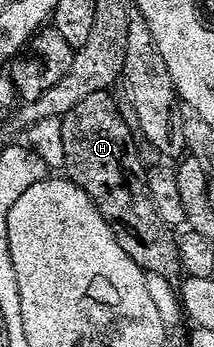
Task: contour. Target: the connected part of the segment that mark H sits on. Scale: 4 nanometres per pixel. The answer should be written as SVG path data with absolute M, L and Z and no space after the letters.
M103 89L95 91L87 95L87 99L79 99L79 103L75 103L75 107L71 107L71 111L67 111L61 118L64 172L68 180L75 182L93 200L99 215L103 215L103 219L111 227L119 247L123 247L123 251L127 251L127 255L135 259L138 267L146 273L163 275L169 285L176 286L183 277L178 234L167 223L163 223L163 219L159 219L159 211L155 211L155 203L149 194L146 166L139 159L131 131L127 123L123 123L123 115L119 115L117 97L111 94L112 92Z

